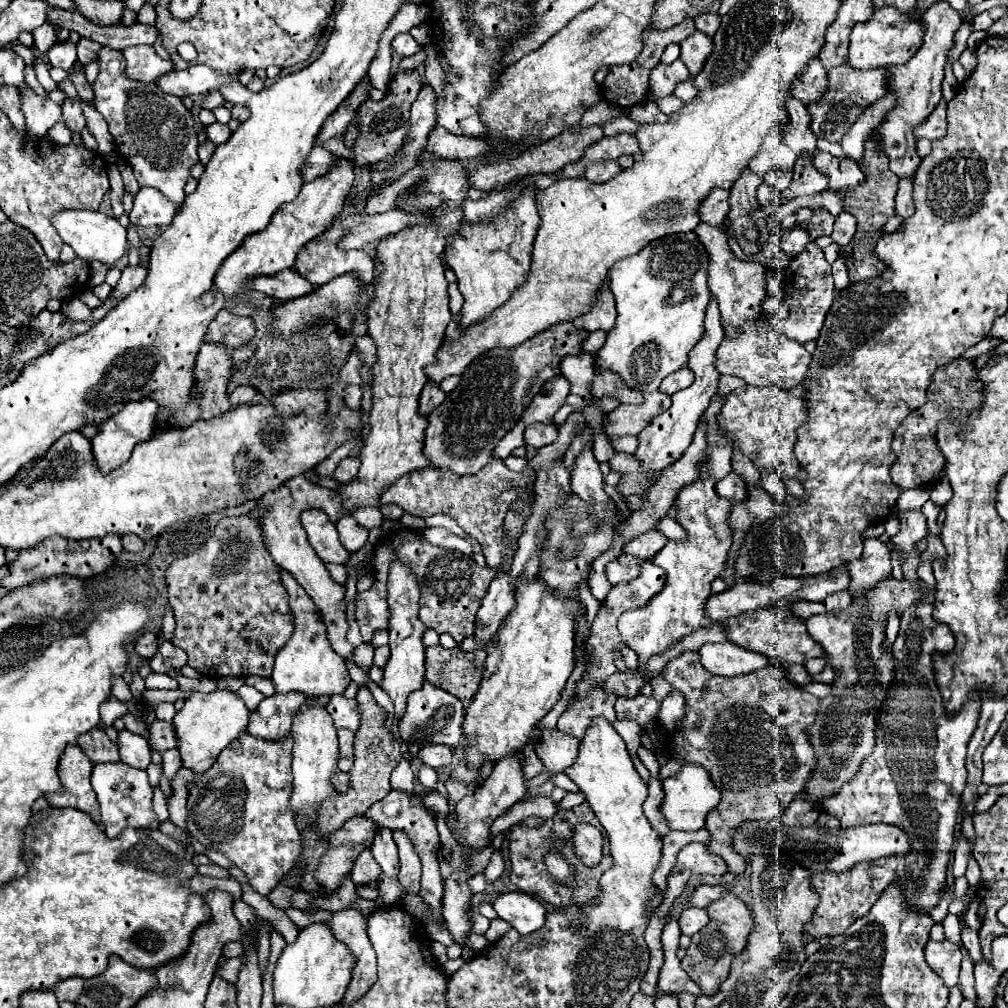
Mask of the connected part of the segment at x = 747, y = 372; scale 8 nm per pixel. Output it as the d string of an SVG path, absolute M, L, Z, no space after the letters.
M761 318L747 324L743 336L735 340L723 340L719 344L719 374L731 374L743 378L747 384L767 386L775 384L783 390L791 390L805 382L805 374L811 364L811 354L803 344L787 338L775 326L765 324Z

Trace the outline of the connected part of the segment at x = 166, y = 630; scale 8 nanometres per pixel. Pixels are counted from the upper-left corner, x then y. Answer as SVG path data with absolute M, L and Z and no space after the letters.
M167 612L165 618L163 618L161 634L163 634L165 640L173 640L173 632L175 632L175 618L173 618L173 612Z

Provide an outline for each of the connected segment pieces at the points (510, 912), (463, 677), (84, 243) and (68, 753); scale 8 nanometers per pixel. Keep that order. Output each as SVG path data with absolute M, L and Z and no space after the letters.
M507 892L495 898L493 908L499 918L509 922L519 934L527 936L545 924L547 910L525 892Z
M441 646L427 648L425 678L433 686L469 702L481 682L487 652L463 652L461 648L445 650Z
M63 210L63 212L57 212L51 218L51 222L55 224L63 242L69 244L75 250L75 254L79 258L87 260L87 262L99 260L107 266L113 266L127 252L125 228L113 216L107 216L107 214L101 214L101 212L91 212L91 210Z
M67 746L59 760L59 780L63 784L61 794L47 794L51 806L57 808L77 808L87 812L91 820L103 830L103 822L99 818L99 804L95 790L91 788L91 768L93 762L81 752L79 746Z

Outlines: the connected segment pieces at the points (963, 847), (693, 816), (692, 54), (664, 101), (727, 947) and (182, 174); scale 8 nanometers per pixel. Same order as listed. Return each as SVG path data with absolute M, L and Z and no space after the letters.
M961 832L955 842L955 850L953 850L953 878L961 878L965 874L969 856L971 856L971 844L965 838L965 834Z
M685 764L677 774L663 780L663 804L661 812L665 814L671 830L701 830L705 826L705 816L719 804L721 794L715 788L709 772L699 764Z
M695 32L687 40L683 40L679 46L681 46L679 58L685 62L691 76L695 76L695 72L699 72L699 68L703 68L703 60L707 60L707 56L711 54L713 40L711 40L711 36L703 34L703 32Z
M663 96L663 98L657 98L655 100L657 108L663 112L663 114L671 114L671 112L677 112L681 108L681 100L675 98L675 96Z
M723 896L723 900L717 900L707 908L709 912L709 924L699 930L691 938L691 946L685 952L685 958L681 960L681 968L689 974L689 978L701 988L705 996L713 996L719 990L719 984L729 976L729 966L735 958L735 954L743 952L747 946L749 934L755 930L755 920L749 912L749 908L737 898L737 896Z
M101 46L99 76L93 84L95 108L107 120L109 132L115 140L117 152L131 164L141 186L157 188L167 200L181 206L185 200L185 182L189 168L199 162L197 132L193 130L191 112L183 106L179 96L159 90L157 84L143 84L125 74L123 52Z

